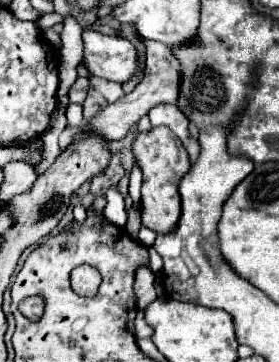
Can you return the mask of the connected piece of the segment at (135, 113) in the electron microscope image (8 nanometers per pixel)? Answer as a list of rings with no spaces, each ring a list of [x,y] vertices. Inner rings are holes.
[[[139,36],[139,39],[146,45],[146,73],[144,73],[144,79],[138,83],[138,87],[132,93],[128,93],[122,99],[118,99],[116,103],[104,107],[100,113],[96,113],[84,125],[86,131],[96,131],[98,135],[106,137],[108,141],[122,139],[126,135],[126,131],[138,123],[140,117],[148,115],[150,107],[154,107],[158,103],[176,103],[178,101],[178,85],[180,85],[180,65],[178,65],[178,61],[172,57],[172,53],[166,45],[160,45],[158,41],[148,41],[141,36]]]

